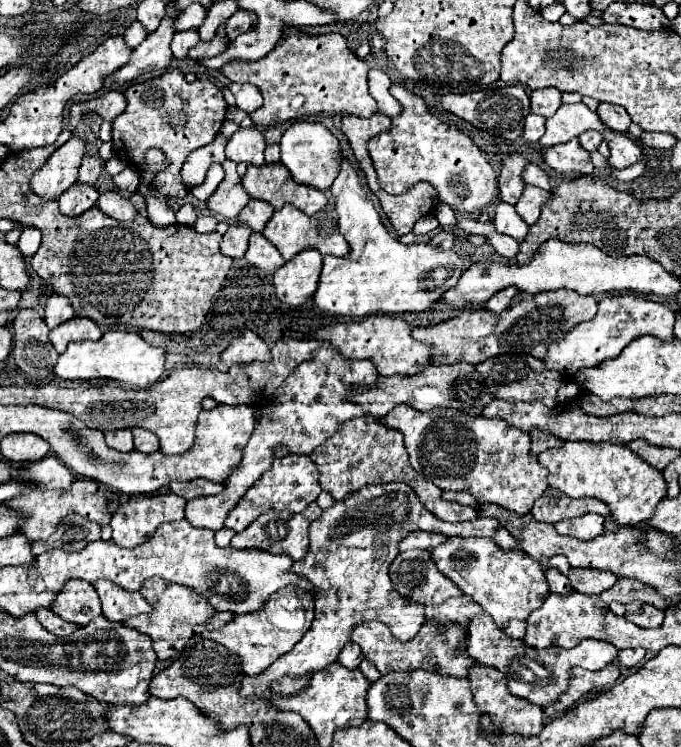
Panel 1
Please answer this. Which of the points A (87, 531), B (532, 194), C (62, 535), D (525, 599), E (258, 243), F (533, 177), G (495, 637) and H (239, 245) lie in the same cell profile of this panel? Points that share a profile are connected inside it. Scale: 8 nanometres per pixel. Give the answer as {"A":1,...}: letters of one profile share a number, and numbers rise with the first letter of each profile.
{"A":1,"B":2,"C":1,"D":3,"E":4,"F":5,"G":6,"H":7}

